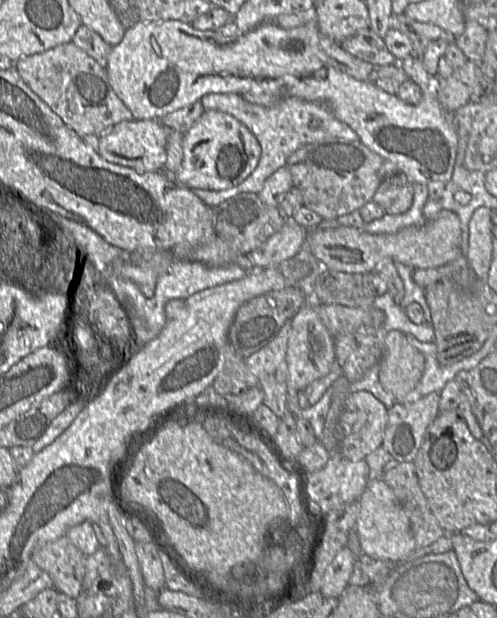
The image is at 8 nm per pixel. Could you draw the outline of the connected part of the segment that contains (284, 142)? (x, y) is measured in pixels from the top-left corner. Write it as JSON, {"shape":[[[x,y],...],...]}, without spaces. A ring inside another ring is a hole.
{"shape":[[[236,93],[207,94],[200,99],[200,102],[205,111],[220,111],[236,118],[252,132],[261,147],[260,159],[255,170],[239,185],[220,191],[192,189],[199,199],[212,208],[241,193],[258,194],[262,190],[265,180],[279,168],[285,166],[288,158],[306,144],[326,138],[359,140],[354,130],[338,120],[326,106],[297,97],[284,97],[271,107],[250,103],[242,95]]]}

